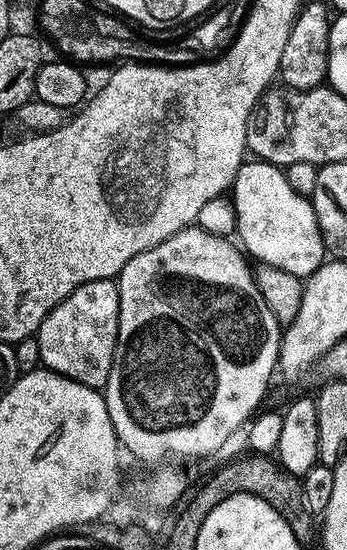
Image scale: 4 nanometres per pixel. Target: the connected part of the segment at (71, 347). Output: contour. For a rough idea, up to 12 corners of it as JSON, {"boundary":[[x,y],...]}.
{"boundary":[[95,280],[54,306],[41,365],[103,389],[120,286]]}

